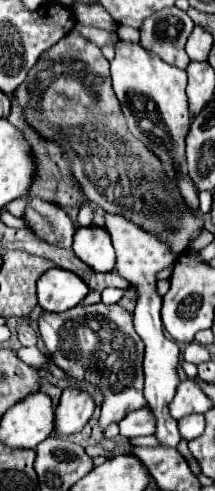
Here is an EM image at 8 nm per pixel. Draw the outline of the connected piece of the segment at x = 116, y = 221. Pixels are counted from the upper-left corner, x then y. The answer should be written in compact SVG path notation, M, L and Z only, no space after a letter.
M105 214L105 226L109 230L109 234L113 236L113 248L117 252L117 272L135 288L137 292L137 308L135 308L135 330L141 336L141 340L145 342L145 398L147 398L147 406L151 408L151 412L157 418L157 432L155 436L159 438L159 442L167 448L177 448L181 434L177 430L177 420L173 420L169 416L169 408L167 404L173 400L177 384L179 384L179 374L177 374L177 366L179 366L179 346L169 340L163 332L163 322L161 322L161 296L157 292L157 272L163 266L171 266L175 262L177 256L173 256L169 252L169 248L155 236L145 234L141 228L133 226L133 222L129 222L127 218L121 218L117 214Z

